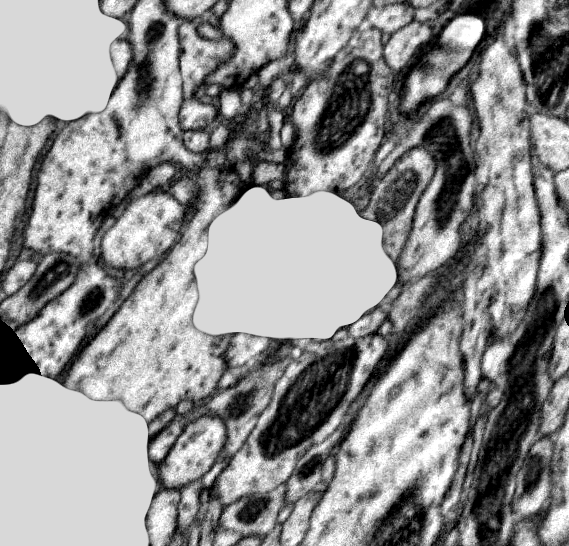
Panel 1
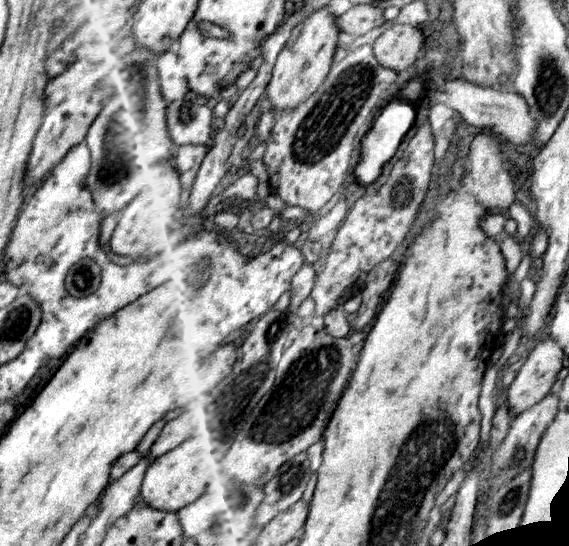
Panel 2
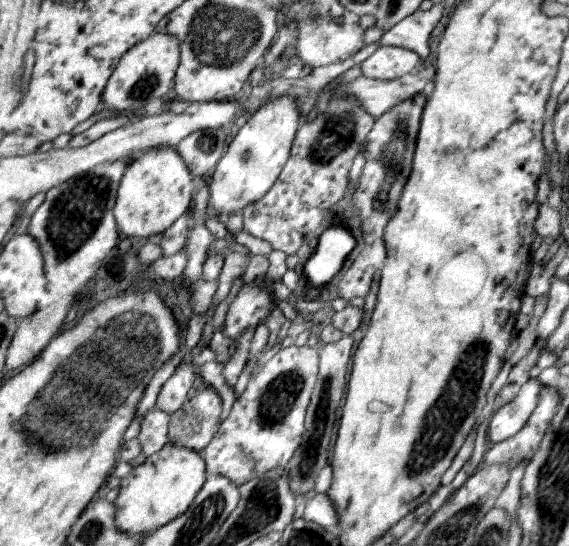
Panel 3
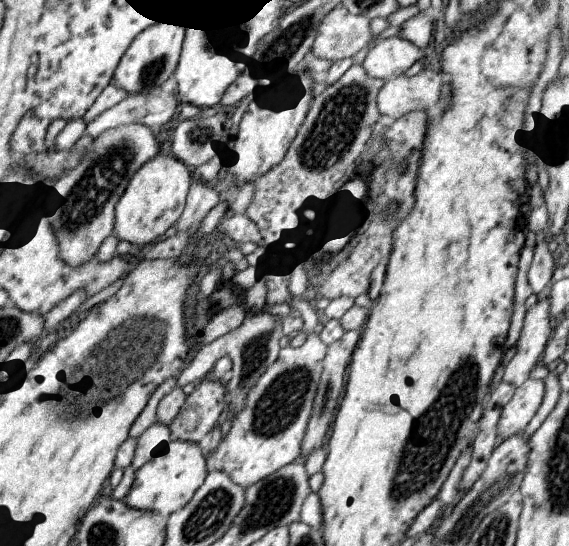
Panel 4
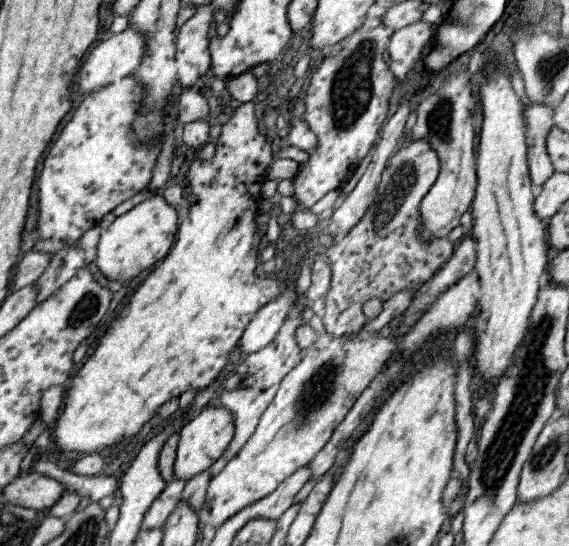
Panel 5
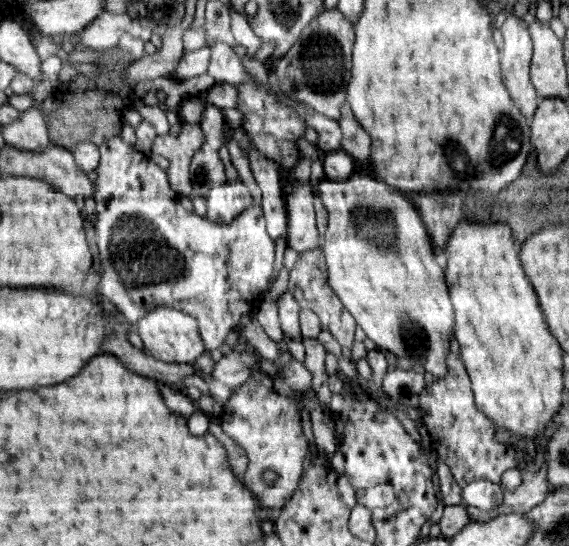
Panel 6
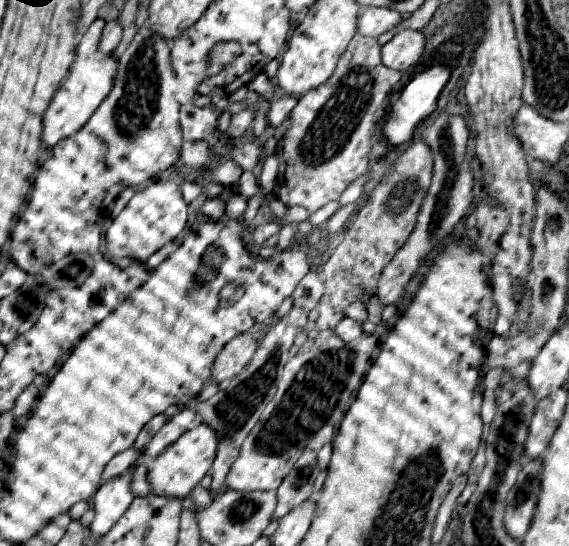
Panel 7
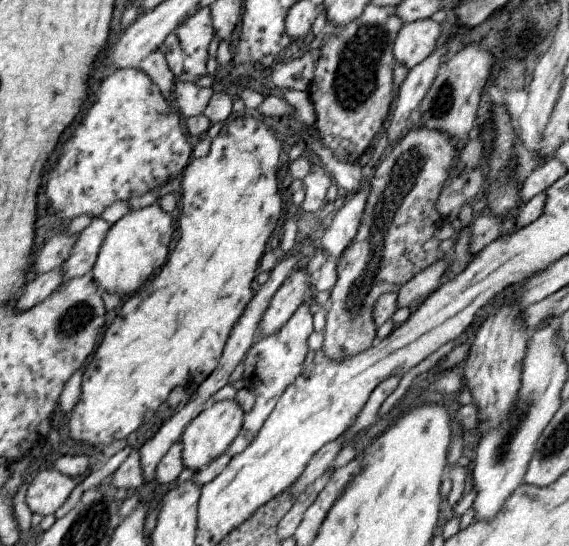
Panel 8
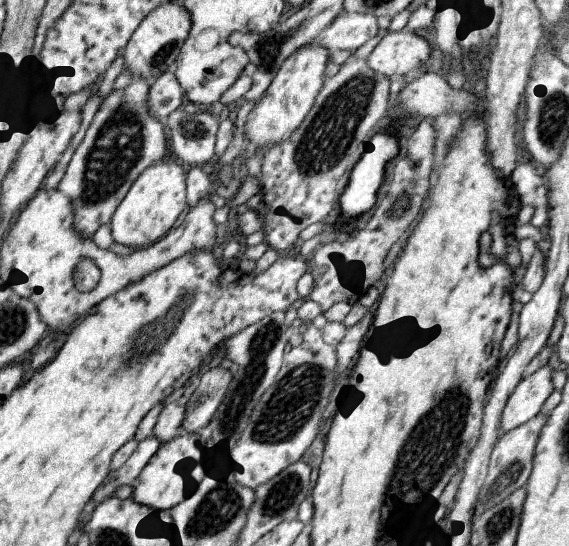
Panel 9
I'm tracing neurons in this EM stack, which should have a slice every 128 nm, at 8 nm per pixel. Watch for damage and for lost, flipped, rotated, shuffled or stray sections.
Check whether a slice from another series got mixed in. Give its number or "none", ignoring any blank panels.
6

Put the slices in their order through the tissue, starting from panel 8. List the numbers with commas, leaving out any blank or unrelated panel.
8, 5, 1, 7, 2, 9, 4, 3

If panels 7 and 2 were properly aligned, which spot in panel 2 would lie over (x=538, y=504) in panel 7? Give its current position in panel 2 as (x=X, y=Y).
(x=536, y=497)

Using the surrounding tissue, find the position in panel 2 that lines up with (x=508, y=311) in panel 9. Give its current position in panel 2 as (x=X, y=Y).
(x=506, y=304)

